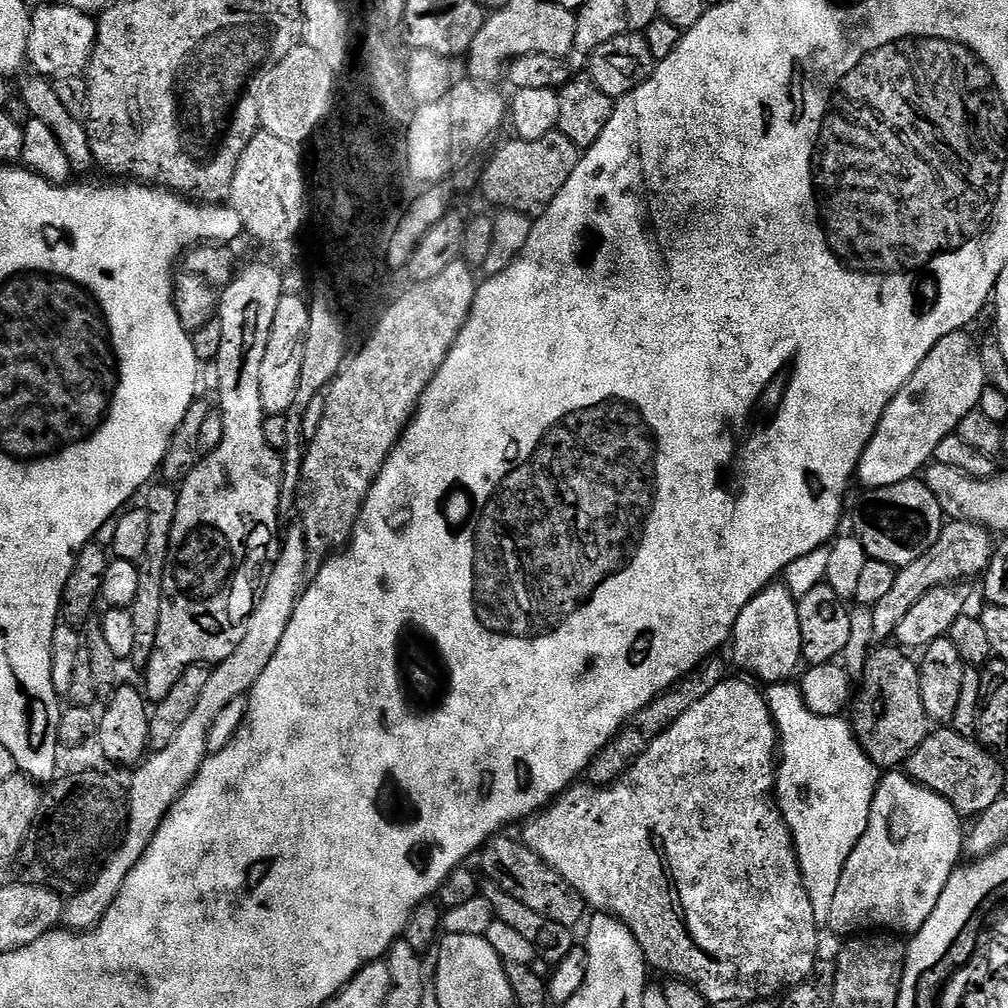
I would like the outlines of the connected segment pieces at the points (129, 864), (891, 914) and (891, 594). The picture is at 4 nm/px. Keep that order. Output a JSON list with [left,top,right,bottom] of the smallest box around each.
[[62,526,310,930],[827,770,965,938],[872,520,994,642]]

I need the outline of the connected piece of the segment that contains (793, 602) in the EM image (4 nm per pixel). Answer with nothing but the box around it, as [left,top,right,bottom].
[730,582,803,684]

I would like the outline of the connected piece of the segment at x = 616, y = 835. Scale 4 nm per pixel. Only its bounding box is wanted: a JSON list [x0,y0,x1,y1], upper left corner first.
[522,678,818,1006]

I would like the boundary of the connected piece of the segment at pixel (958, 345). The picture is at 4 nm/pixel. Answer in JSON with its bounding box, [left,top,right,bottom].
[856,334,986,489]

